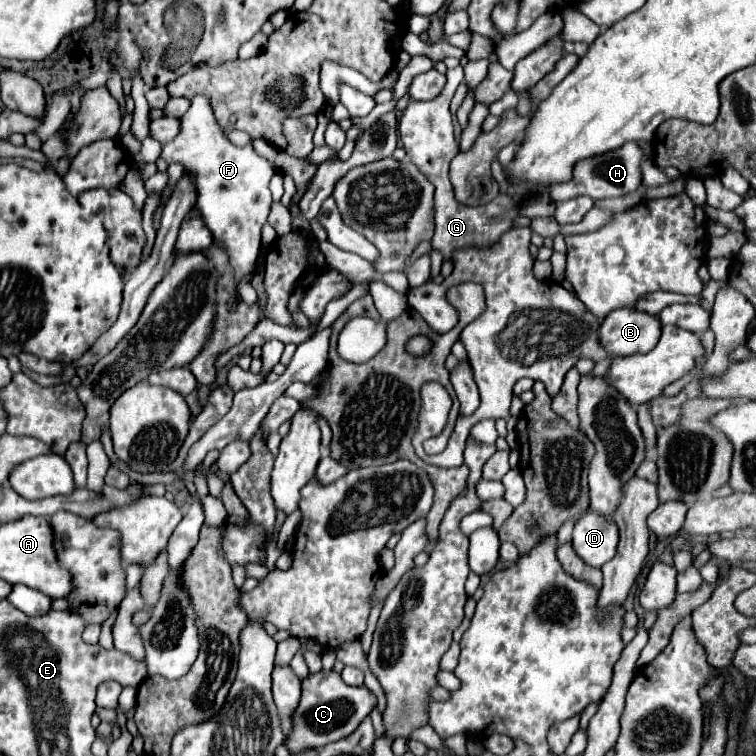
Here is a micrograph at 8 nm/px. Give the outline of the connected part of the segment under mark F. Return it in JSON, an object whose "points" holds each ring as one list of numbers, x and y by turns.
{"points":[[204,95,192,99,190,109,180,119,180,133,176,139,162,147,160,157,170,163,180,163,184,175,190,175,196,183,196,209,212,233,212,239,220,243,230,259,234,277,226,285,226,305,236,307,240,299,238,283,250,281,256,271,258,249,262,241,262,227,272,207,272,195,268,183,274,175,274,167,256,155,252,145,236,147,226,139,226,133,218,127,210,101]]}

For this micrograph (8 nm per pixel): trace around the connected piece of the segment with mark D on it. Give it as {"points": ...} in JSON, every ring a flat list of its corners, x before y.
{"points":[[592,511,576,523,572,545,574,545,574,551,588,565,602,567,616,555,618,539,620,535,618,535,616,523,610,517]]}

